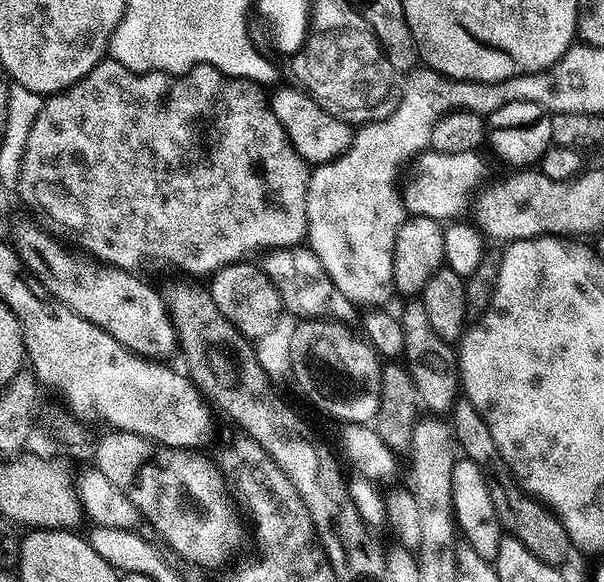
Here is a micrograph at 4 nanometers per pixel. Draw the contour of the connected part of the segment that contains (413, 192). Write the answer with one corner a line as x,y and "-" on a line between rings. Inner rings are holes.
423,151
409,162
405,170
406,182
401,182
402,205
407,214
427,217
446,223
458,219
467,212
472,194
479,188
478,168
482,161
477,152
473,153
435,153

